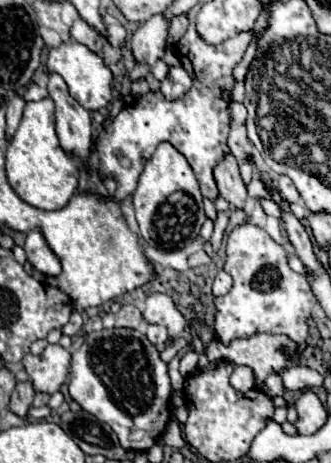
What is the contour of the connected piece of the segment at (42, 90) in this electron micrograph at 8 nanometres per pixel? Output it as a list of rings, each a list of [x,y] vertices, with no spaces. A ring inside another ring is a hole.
[[[31,83],[25,93],[25,101],[38,101],[48,96],[47,89],[45,87],[38,86],[35,83]]]

